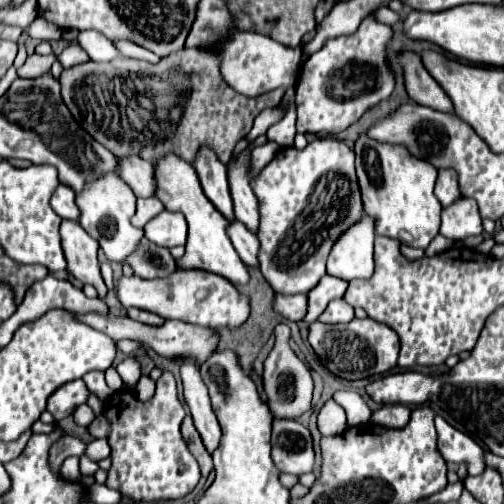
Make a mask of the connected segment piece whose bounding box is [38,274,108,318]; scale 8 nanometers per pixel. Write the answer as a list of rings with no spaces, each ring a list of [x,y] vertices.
[[[46,276],[38,282],[38,318],[54,308],[88,314],[88,312],[108,312],[100,298],[86,298],[80,288],[66,280]]]

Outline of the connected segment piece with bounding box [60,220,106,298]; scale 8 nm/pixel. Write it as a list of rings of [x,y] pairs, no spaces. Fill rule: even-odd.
[[[62,220],[60,232],[70,274],[82,284],[92,284],[98,290],[98,296],[104,298],[106,284],[100,276],[98,242],[90,234],[86,234],[86,230],[74,220]]]

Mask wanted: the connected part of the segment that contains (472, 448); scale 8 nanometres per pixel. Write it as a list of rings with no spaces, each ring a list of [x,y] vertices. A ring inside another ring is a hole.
[[[436,416],[438,450],[446,462],[466,464],[470,476],[478,476],[486,470],[484,450],[464,432],[452,428],[442,416]]]

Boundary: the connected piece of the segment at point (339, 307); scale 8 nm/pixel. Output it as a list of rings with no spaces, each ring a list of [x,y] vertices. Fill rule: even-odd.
[[[332,300],[324,314],[318,318],[318,322],[324,324],[346,324],[350,320],[354,320],[354,308],[344,300]]]

